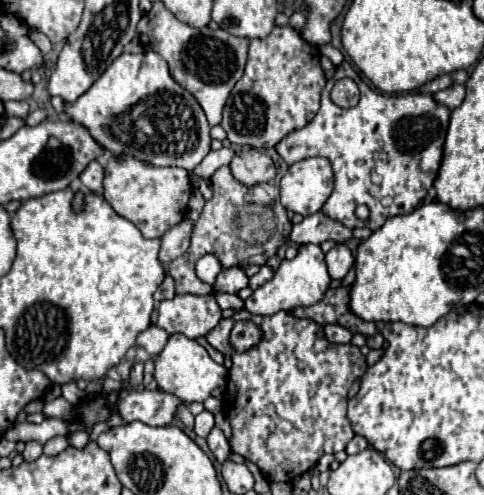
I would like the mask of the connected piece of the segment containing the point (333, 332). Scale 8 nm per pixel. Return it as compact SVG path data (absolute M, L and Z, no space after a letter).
M327 324L325 326L325 336L329 342L335 342L335 344L349 344L351 342L351 332L347 328L341 328L339 324Z

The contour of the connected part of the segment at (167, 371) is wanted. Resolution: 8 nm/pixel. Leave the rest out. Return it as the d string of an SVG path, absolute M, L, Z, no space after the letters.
M173 334L163 348L163 352L155 358L155 380L163 392L175 394L181 402L205 402L211 396L211 390L225 384L227 368L215 364L207 350L197 342L183 334Z

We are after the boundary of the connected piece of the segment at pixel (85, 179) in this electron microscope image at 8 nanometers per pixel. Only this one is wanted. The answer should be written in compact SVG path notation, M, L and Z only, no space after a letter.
M91 162L83 172L81 172L81 182L83 186L93 192L93 194L103 194L103 166L99 162Z

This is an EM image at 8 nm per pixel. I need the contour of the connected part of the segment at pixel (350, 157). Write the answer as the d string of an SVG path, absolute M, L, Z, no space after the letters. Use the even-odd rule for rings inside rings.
M343 62L323 88L317 116L305 128L291 132L285 140L281 140L281 144L277 144L277 152L287 164L295 164L309 156L327 156L333 164L335 188L331 198L325 202L323 212L347 228L369 226L371 230L377 230L389 216L413 212L427 196L441 164L449 114L449 108L437 104L429 94L415 92L383 96L369 88L349 62ZM337 78L351 78L359 84L361 100L357 106L343 110L331 102L329 92ZM373 170L381 176L381 184L371 182ZM359 204L369 208L367 220L357 218L355 208Z

